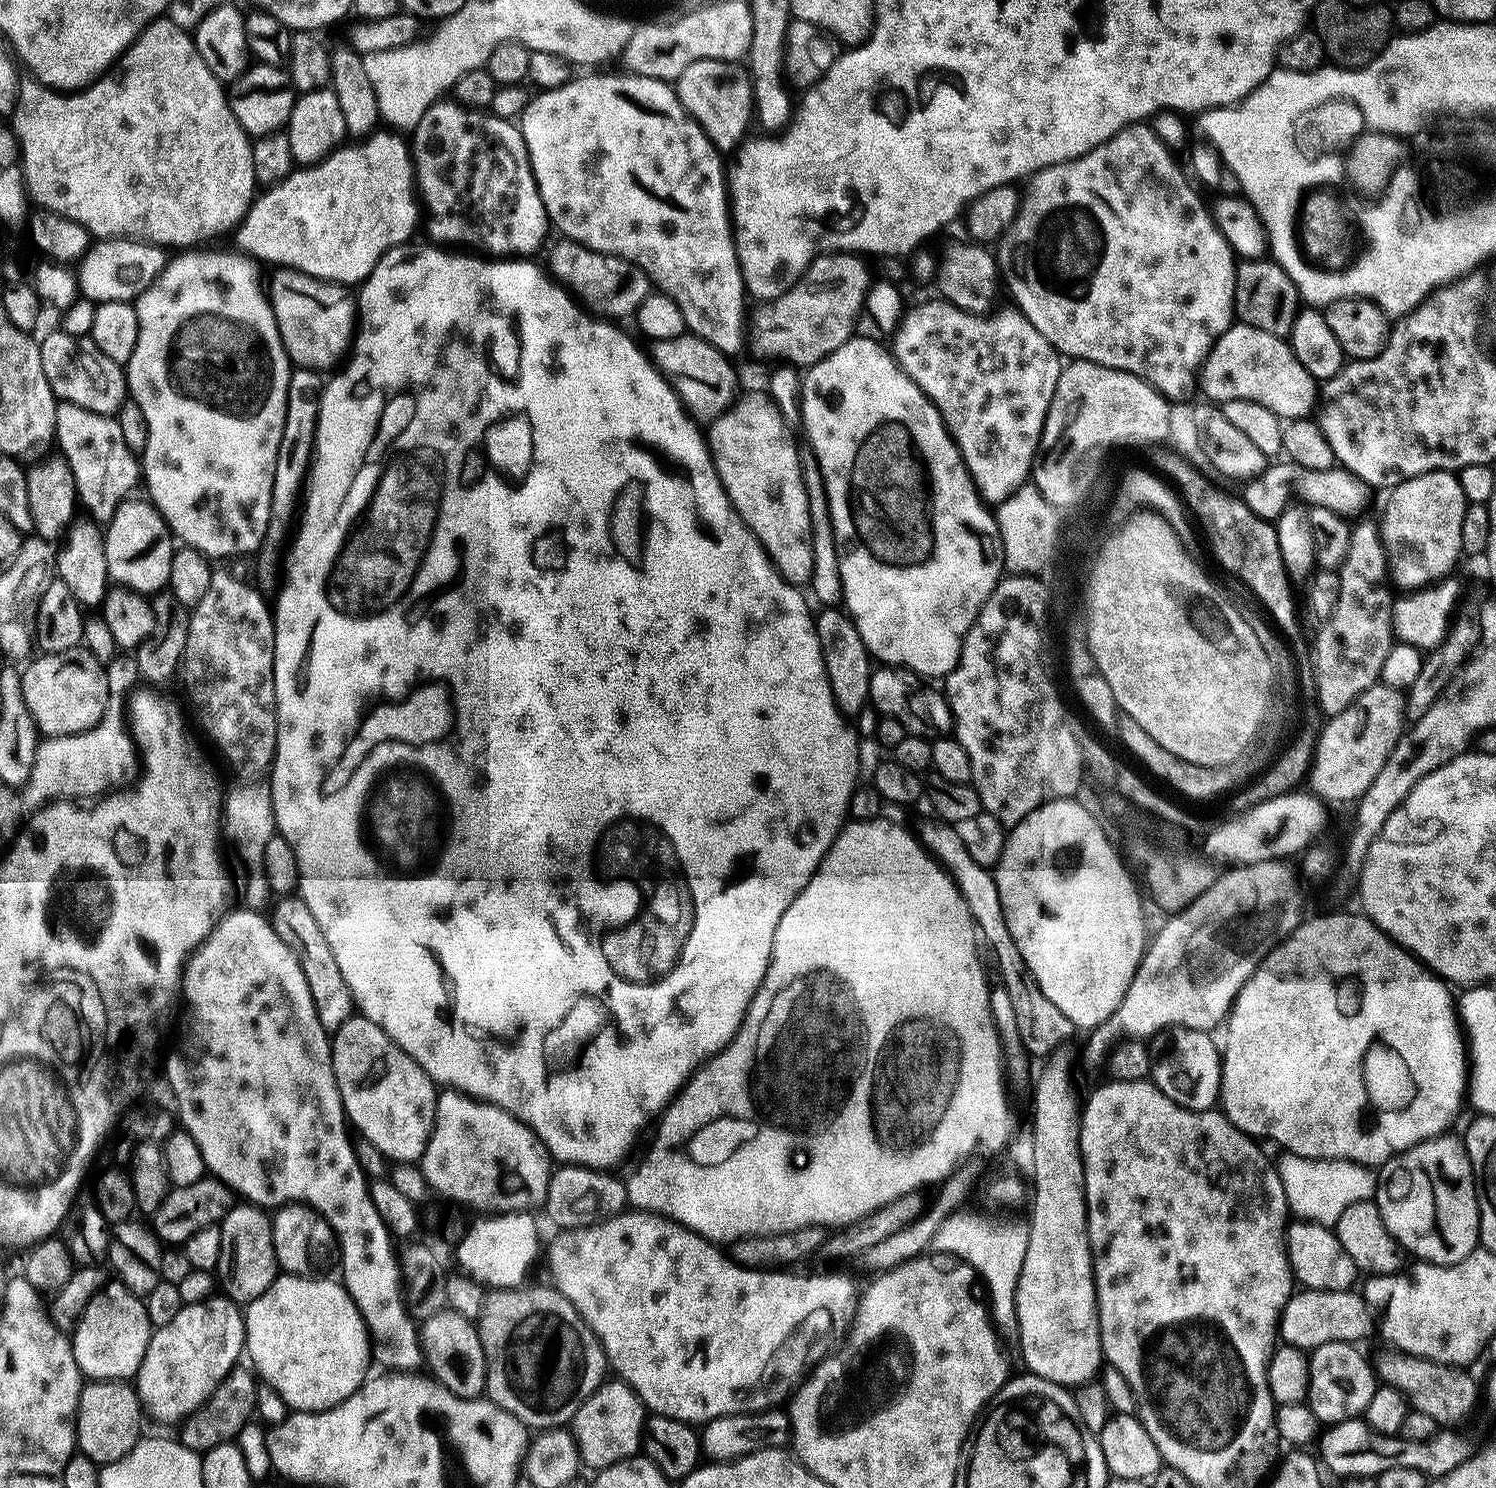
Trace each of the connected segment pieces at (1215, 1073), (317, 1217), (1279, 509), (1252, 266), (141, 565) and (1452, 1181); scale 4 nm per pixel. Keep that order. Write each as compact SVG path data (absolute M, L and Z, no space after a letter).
M1172 1028L1170 1034L1154 1048L1150 1078L1158 1078L1158 1090L1178 1106L1191 1112L1206 1112L1217 1103L1222 1083L1222 1052L1208 1032L1193 1028Z
M285 1204L275 1209L272 1216L272 1237L277 1265L289 1276L324 1278L340 1262L336 1233L320 1213L307 1204Z
M1291 462L1273 463L1265 468L1263 475L1247 485L1242 498L1263 520L1277 521L1284 509L1293 503L1292 496L1297 496L1301 505L1308 508L1332 510L1334 514L1345 518L1356 518L1368 504L1370 489L1368 483L1360 480L1346 468L1334 466L1330 470L1306 470Z
M1268 258L1259 260L1244 260L1236 266L1236 285L1234 286L1234 302L1236 303L1235 319L1241 324L1249 324L1258 330L1266 330L1266 334L1275 336L1291 337L1294 324L1302 311L1302 301L1300 291L1296 284L1282 270L1282 266Z
M144 498L122 501L107 521L103 534L106 566L113 581L141 594L155 594L168 588L174 537L151 502Z
M1441 1134L1435 1136L1433 1140L1423 1140L1421 1144L1411 1145L1405 1152L1399 1152L1397 1156L1391 1156L1385 1164L1379 1169L1376 1177L1375 1202L1378 1210L1382 1214L1382 1222L1386 1222L1386 1230L1404 1249L1405 1253L1416 1255L1415 1259L1420 1262L1430 1264L1457 1264L1462 1262L1470 1253L1476 1251L1480 1244L1480 1215L1478 1214L1478 1202L1476 1201L1476 1179L1470 1166L1470 1158L1466 1154L1463 1143L1455 1135Z

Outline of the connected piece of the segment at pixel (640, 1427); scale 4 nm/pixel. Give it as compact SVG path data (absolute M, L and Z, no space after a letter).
M619 1378L601 1384L570 1422L570 1431L576 1449L580 1451L581 1461L587 1467L589 1464L592 1470L599 1470L637 1455L642 1448L645 1419L645 1406L629 1384Z

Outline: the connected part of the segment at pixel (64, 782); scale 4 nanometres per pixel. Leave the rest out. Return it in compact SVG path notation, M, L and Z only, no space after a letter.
M117 654L107 661L106 671L108 705L96 726L78 736L45 736L37 743L30 778L18 792L20 807L25 813L31 814L59 798L103 797L113 787L111 784L116 775L123 770L128 760L128 748L130 752L130 734L126 725L126 704L123 699L120 701L120 696L127 697L130 692L128 680L139 681L141 675L132 654Z

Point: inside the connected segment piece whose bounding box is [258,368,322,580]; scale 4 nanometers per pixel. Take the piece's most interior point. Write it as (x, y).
(295, 452)

